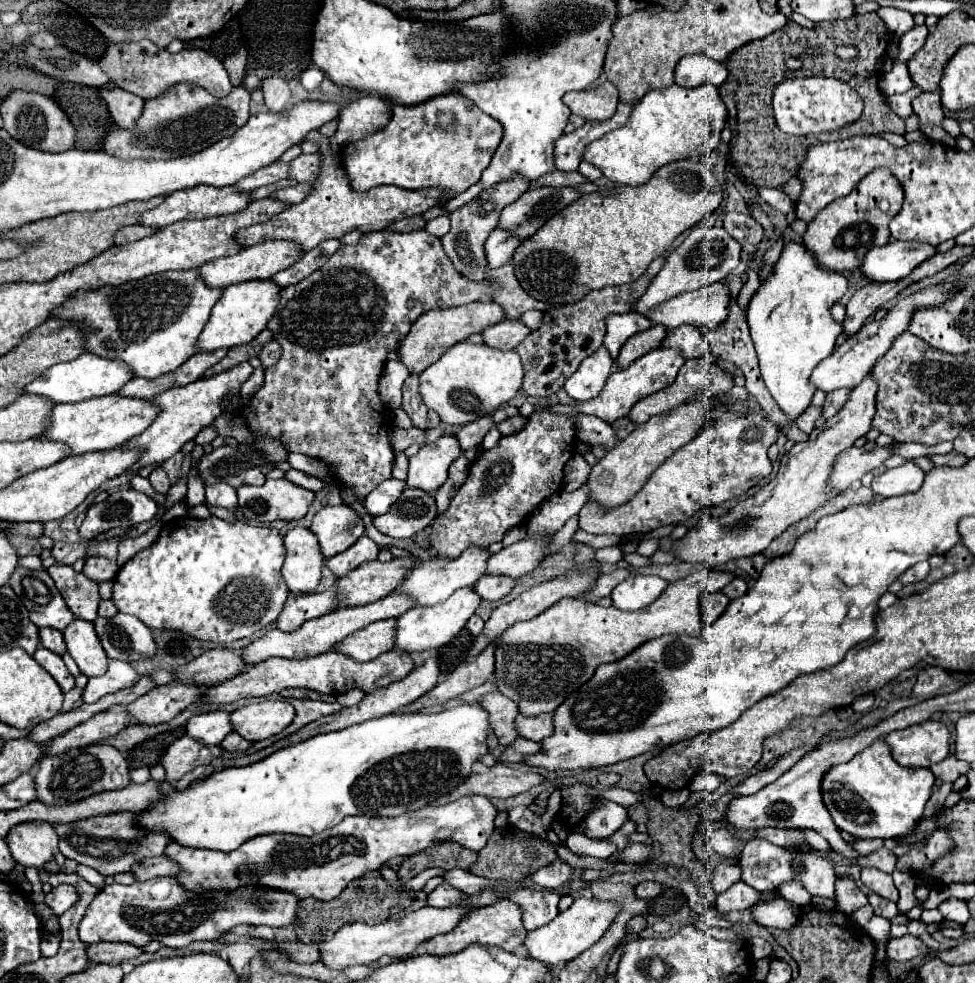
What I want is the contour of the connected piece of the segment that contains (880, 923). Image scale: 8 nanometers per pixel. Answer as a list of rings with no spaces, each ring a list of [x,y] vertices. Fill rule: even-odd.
[[[872,916],[872,920],[866,926],[866,932],[870,934],[870,938],[876,942],[884,942],[884,944],[890,940],[888,930],[890,930],[890,922],[880,916]]]

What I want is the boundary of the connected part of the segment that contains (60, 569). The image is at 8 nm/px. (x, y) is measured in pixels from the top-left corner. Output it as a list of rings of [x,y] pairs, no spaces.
[[[64,564],[50,566],[48,574],[76,618],[92,622],[98,616],[100,594],[96,582],[86,578],[82,572],[76,572],[72,566]]]

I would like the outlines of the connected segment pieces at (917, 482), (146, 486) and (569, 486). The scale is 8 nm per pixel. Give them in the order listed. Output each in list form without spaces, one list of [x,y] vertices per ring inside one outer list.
[[[908,460],[898,468],[886,470],[884,474],[875,476],[872,480],[872,490],[884,498],[890,498],[890,496],[918,490],[922,486],[922,480],[924,480],[922,468],[916,462]]]
[[[136,474],[136,476],[132,476],[130,484],[132,484],[132,488],[134,488],[134,490],[140,490],[140,492],[144,492],[144,494],[148,494],[148,496],[156,498],[156,500],[158,500],[158,496],[160,496],[160,494],[156,494],[156,492],[154,492],[152,484],[148,482],[148,478],[142,478],[142,476],[138,476],[138,474]]]
[[[574,454],[564,468],[564,490],[566,492],[578,490],[584,484],[584,478],[588,478],[586,476],[588,470],[590,470],[590,466],[586,464],[586,460],[582,456]]]

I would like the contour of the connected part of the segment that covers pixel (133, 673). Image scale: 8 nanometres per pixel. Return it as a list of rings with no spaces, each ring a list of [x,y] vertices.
[[[108,660],[108,670],[102,676],[90,678],[88,686],[84,688],[82,700],[84,702],[96,702],[104,694],[118,692],[122,688],[130,688],[140,680],[140,672],[130,664],[122,660]]]

